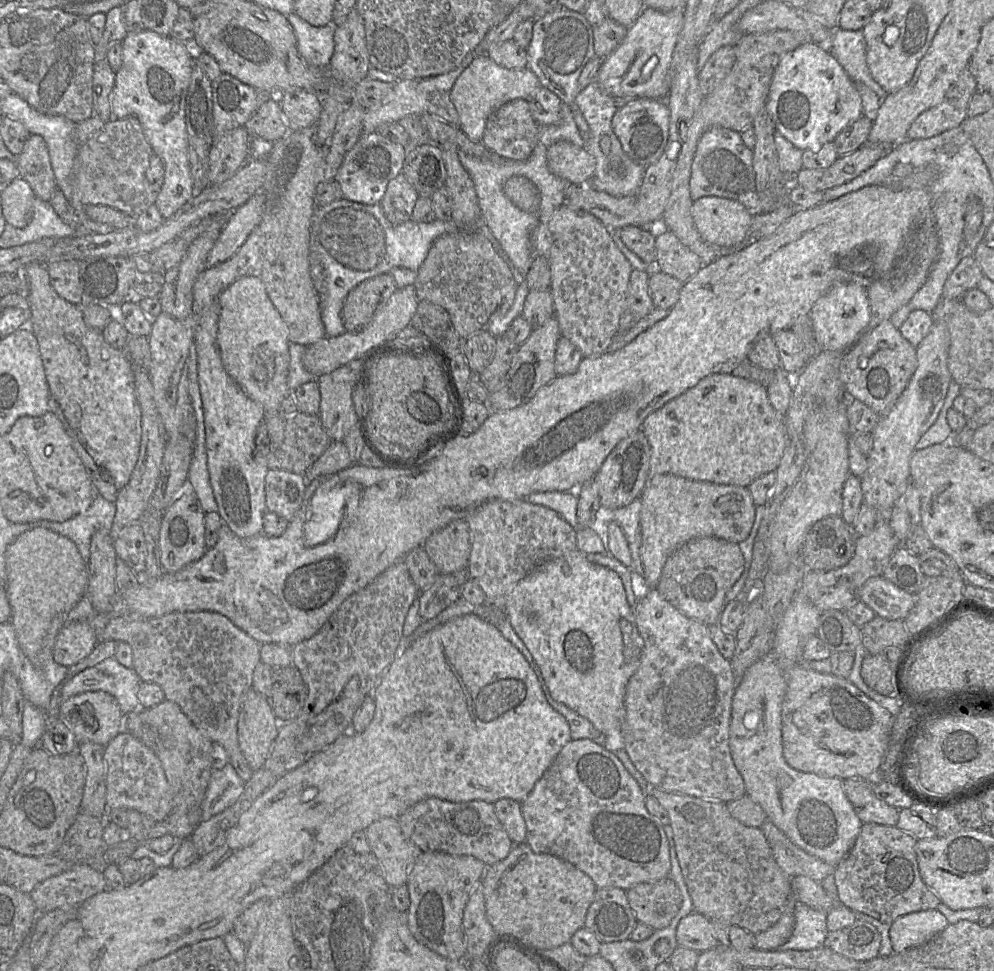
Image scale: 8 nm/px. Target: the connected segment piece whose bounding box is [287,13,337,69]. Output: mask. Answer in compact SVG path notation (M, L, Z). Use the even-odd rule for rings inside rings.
M295 13L287 15L294 30L297 49L303 60L315 67L325 69L330 65L334 53L334 21L324 26L313 26Z

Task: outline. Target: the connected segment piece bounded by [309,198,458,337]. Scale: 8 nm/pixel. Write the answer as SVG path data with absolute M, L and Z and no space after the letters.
M342 198L317 206L310 226L309 250L319 255L324 268L325 294L321 296L319 304L326 336L336 337L346 331L342 307L354 287L364 280L389 273L395 267L418 272L435 240L447 234L458 234L454 222L435 219L420 223L409 219L394 225L384 216L380 202L367 205Z

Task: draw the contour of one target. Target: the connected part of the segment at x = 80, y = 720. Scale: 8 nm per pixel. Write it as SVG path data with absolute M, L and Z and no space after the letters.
M104 691L84 692L71 696L59 707L58 717L70 728L78 744L92 742L106 746L123 729L123 713L116 699Z

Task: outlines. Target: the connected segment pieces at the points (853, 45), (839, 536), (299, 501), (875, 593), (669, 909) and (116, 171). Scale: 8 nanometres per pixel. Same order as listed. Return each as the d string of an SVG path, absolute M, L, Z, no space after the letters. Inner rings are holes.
M837 28L833 34L829 52L855 84L869 87L881 101L889 95L871 76L866 61L867 43L862 30L851 31Z
M840 515L818 520L808 529L801 548L806 567L829 571L846 565L855 552L855 536Z
M269 469L265 477L266 510L292 520L303 505L306 481L303 474Z
M883 576L868 579L859 592L859 600L887 620L904 620L914 606L914 596Z
M670 876L637 884L626 895L637 922L654 930L667 927L681 906L680 891Z
M135 117L112 119L106 123L83 145L79 146L75 158L73 182L81 203L109 206L131 216L137 216L155 204L158 192L151 189L145 176L152 154L152 147L145 137L141 124Z

